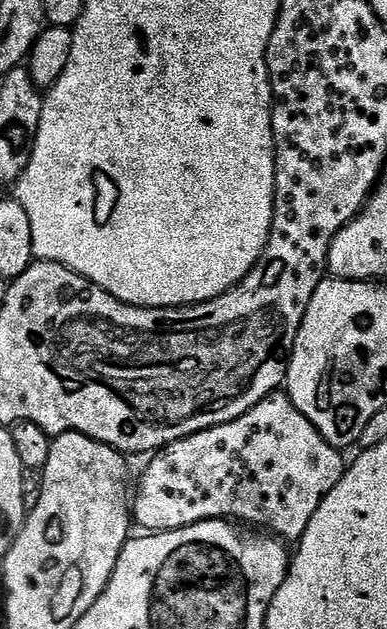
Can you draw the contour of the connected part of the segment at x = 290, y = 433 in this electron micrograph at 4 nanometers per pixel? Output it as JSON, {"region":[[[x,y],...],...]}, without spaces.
{"region":[[[278,390],[272,392],[267,398],[260,400],[251,410],[247,410],[247,414],[243,414],[226,424],[220,424],[214,428],[191,434],[179,442],[169,444],[165,448],[152,453],[150,460],[153,461],[146,466],[145,473],[141,476],[141,485],[138,488],[136,485],[135,495],[131,500],[131,520],[136,527],[137,524],[141,527],[138,529],[144,530],[149,534],[179,530],[183,526],[198,524],[204,520],[228,520],[230,522],[242,520],[245,524],[258,524],[261,527],[258,529],[268,530],[274,537],[280,538],[282,541],[290,542],[289,540],[293,540],[292,542],[297,542],[300,541],[302,534],[307,530],[315,510],[319,510],[323,498],[327,498],[327,494],[331,494],[333,487],[343,478],[347,460],[344,460],[341,456],[344,455],[338,448],[331,446],[325,441],[323,434],[319,434],[319,430],[315,430],[312,422],[295,406],[293,399],[284,391]]]}

